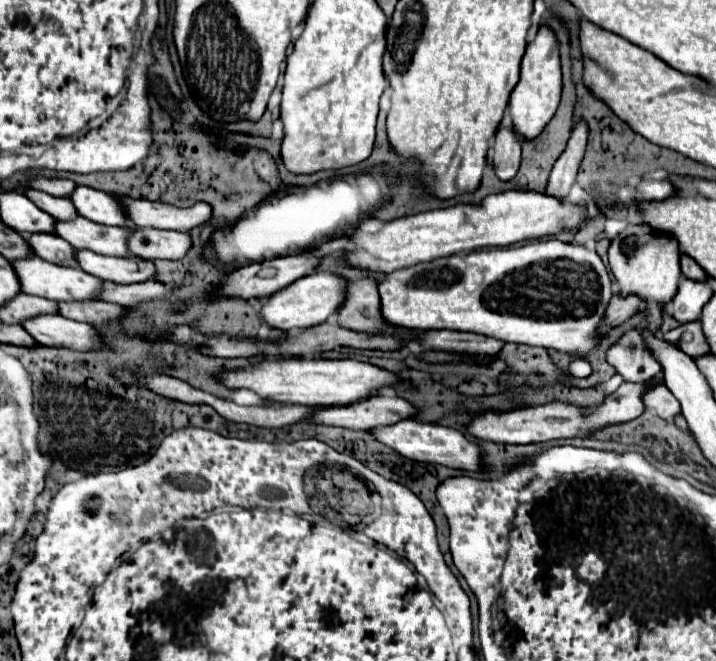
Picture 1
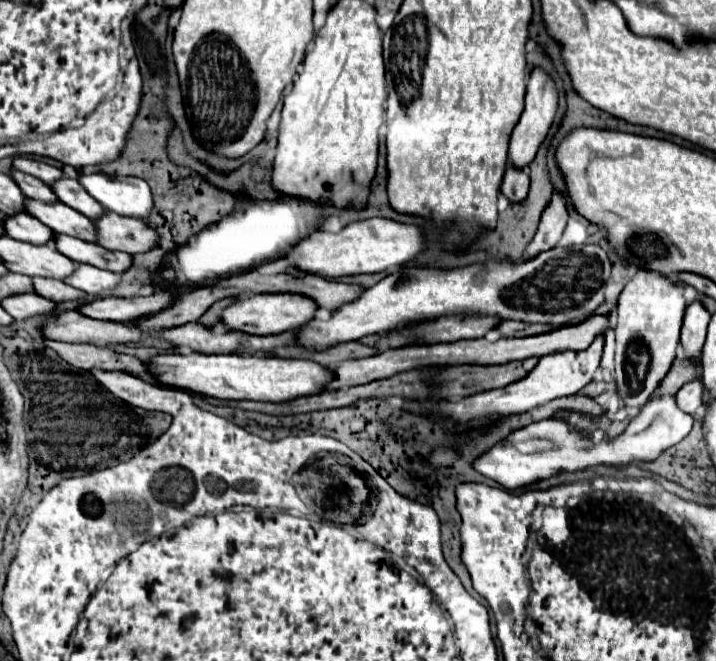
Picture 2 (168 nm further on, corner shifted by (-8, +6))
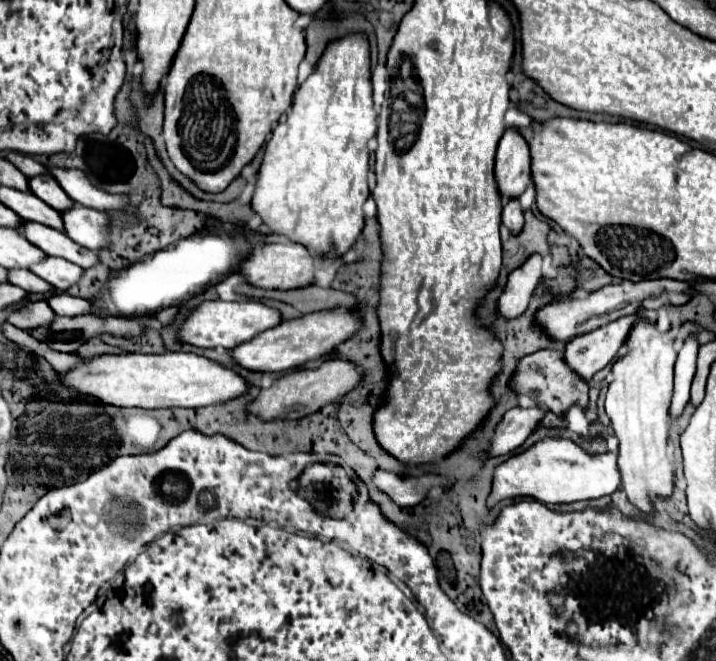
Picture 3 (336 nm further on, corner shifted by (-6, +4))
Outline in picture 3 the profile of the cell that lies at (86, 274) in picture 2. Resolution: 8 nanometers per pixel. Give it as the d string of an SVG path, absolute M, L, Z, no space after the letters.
M47 256L45 262L39 262L33 272L37 276L41 276L43 280L47 280L49 284L53 284L57 290L65 292L67 288L71 288L73 284L77 284L83 278L83 268L77 264L71 264L63 258L53 258Z

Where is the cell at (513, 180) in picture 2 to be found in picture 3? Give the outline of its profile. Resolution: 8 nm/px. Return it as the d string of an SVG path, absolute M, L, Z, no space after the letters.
M513 198L513 200L507 200L503 204L503 222L505 226L511 230L511 232L517 232L521 230L523 226L523 210L521 210L521 204L519 204L519 198Z

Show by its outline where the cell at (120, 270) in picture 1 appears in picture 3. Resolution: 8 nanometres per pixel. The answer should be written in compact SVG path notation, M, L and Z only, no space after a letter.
M27 222L25 224L25 238L39 246L47 256L59 256L65 258L81 268L93 268L99 262L97 252L85 250L77 242L73 242L67 234L57 232L53 228L47 228L39 222Z

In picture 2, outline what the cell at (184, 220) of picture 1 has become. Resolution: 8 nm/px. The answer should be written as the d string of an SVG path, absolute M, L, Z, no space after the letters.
M89 174L79 178L81 186L105 210L121 216L145 218L153 208L153 196L141 178L107 178L105 174Z

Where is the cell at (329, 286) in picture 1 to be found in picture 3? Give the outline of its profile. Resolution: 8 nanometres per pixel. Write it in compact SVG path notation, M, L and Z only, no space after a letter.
M215 300L215 302L203 302L201 306L197 306L195 310L189 312L187 320L183 322L181 330L179 330L179 338L187 344L199 346L199 348L215 348L215 346L225 346L225 348L235 348L241 342L249 342L255 336L259 336L261 332L279 326L279 322L283 320L281 312L277 308L265 306L263 302L223 302L223 300Z

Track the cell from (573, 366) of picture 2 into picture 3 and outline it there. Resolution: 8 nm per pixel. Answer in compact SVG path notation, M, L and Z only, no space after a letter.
M625 316L589 334L571 338L563 350L565 364L583 380L593 378L615 358L615 354L625 342L625 334L629 334L631 322L633 316Z

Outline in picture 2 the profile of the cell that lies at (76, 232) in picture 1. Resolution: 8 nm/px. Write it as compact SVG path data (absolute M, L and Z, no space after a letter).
M25 198L25 204L27 204L27 214L35 216L39 222L53 228L53 232L69 234L69 236L81 238L85 242L95 240L93 222L87 216L79 214L77 210L65 206L63 202L47 204L47 202L41 202L41 200Z

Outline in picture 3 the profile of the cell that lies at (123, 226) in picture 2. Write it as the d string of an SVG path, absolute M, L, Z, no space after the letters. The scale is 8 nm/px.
M75 204L73 208L63 212L65 216L65 234L89 250L101 250L109 244L111 228L109 214L93 208L85 208Z

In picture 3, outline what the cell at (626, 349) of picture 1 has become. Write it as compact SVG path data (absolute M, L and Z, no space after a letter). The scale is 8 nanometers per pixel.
M639 308L633 316L635 322L629 330L629 336L625 340L627 354L619 356L619 360L611 366L613 380L609 382L607 388L607 398L605 398L605 412L613 424L615 436L619 440L619 466L621 466L621 486L627 492L627 498L643 512L651 514L651 502L653 496L669 496L673 490L673 468L667 458L667 428L669 428L669 398L673 390L673 364L677 358L675 350L675 338L669 332L657 330L657 324L649 318L649 310Z

